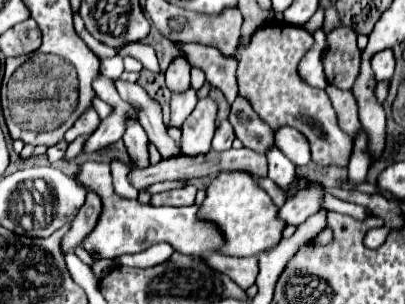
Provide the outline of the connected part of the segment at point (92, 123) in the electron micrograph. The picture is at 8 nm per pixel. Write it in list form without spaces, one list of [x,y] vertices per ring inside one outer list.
[[[88,109],[88,111],[74,123],[74,127],[66,131],[66,137],[64,137],[64,139],[66,139],[66,143],[72,143],[74,139],[78,139],[78,137],[82,137],[82,135],[92,135],[92,133],[98,129],[98,125],[100,125],[100,117],[96,115],[94,109]]]

